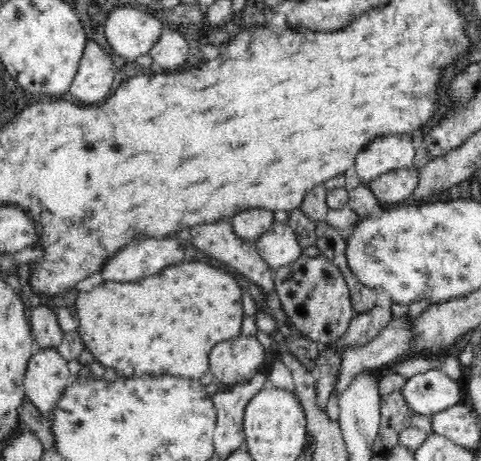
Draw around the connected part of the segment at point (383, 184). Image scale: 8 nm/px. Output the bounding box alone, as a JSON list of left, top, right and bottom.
[368,166,419,204]

